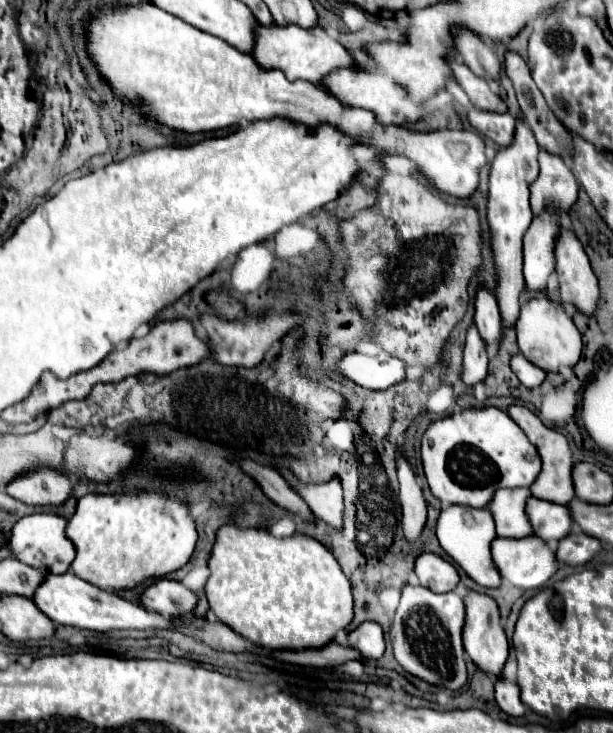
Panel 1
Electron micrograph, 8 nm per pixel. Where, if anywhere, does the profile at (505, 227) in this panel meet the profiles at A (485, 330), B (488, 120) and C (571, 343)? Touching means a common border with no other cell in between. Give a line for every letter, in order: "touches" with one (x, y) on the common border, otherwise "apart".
A: touches (498, 310)
B: touches (513, 136)
C: touches (518, 314)

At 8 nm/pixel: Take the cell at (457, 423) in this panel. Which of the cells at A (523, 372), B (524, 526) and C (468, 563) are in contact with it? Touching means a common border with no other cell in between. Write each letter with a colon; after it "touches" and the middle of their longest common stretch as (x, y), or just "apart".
A: apart
B: touches (505, 487)
C: touches (474, 507)

